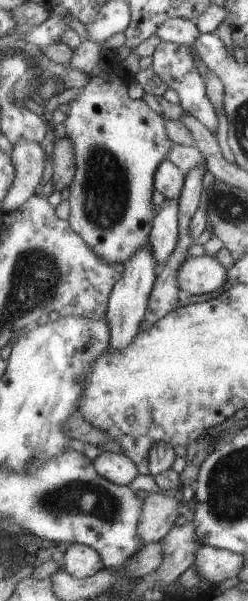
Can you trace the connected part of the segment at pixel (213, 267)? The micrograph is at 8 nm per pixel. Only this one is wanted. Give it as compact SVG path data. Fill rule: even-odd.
M205 254L184 259L175 279L179 290L189 295L212 294L227 280L227 270L213 256Z

